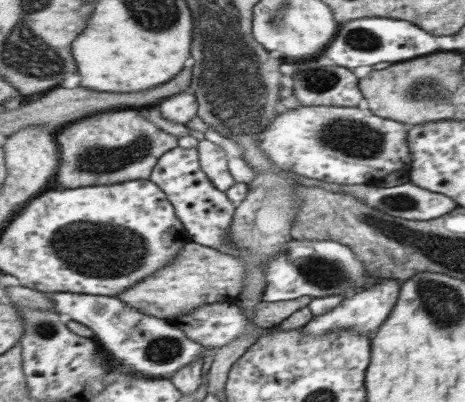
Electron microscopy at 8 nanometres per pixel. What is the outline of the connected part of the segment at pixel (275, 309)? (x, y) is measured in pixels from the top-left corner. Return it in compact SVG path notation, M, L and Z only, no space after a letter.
M304 296L286 302L261 302L256 306L251 321L254 321L260 328L271 328L298 309L307 307L310 300L308 296Z

